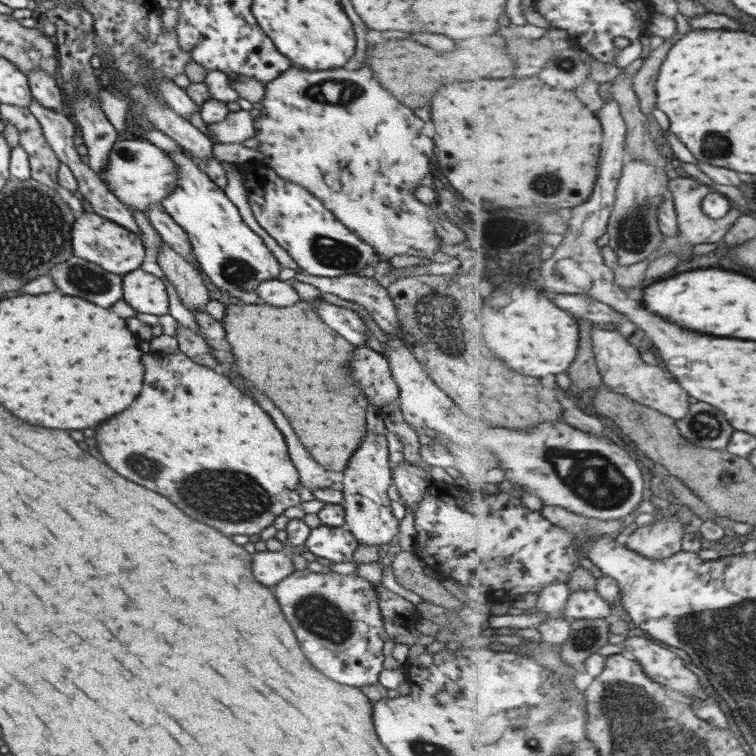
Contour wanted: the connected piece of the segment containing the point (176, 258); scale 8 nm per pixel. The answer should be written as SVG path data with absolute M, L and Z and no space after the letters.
M164 242L160 246L160 256L156 261L164 273L164 278L176 289L180 302L192 313L204 310L211 299L198 270Z

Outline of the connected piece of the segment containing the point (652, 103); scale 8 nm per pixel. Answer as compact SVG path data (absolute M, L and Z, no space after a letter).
M666 40L666 44L662 48L652 48L650 56L644 60L642 68L635 76L634 88L640 97L643 111L646 114L652 114L658 106L658 88L656 82L660 78L660 70L662 64L668 56L668 52L672 50L674 40Z

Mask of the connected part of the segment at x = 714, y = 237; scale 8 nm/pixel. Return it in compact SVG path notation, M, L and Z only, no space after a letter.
M682 174L671 181L671 189L673 190L672 197L675 199L677 206L681 236L677 237L678 240L672 242L672 237L666 235L662 246L655 251L669 253L687 249L684 246L698 246L698 244L704 244L704 242L710 242L712 244L712 242L724 241L730 229L733 228L736 221L743 215L743 210L735 205L728 216L721 219L712 218L704 210L704 200L706 200L707 196L710 196L710 193L714 192L714 189L712 186L705 185L697 178Z

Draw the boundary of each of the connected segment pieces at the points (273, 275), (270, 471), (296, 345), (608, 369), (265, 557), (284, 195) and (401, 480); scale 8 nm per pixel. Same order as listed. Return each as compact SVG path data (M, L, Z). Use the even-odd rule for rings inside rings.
M178 152L167 154L178 165L178 186L174 186L160 205L189 235L200 270L223 292L256 292L264 280L278 279L282 267L276 257L262 238L242 221L238 208L224 190L190 158Z
M156 352L156 354L144 354L142 356L142 366L144 366L144 382L142 382L142 390L138 394L138 398L134 400L134 404L128 406L128 410L124 410L122 414L116 414L112 418L108 418L106 422L102 422L102 426L96 430L96 444L98 444L98 452L102 454L104 462L116 470L120 476L146 486L166 498L170 498L186 516L200 520L202 524L208 524L216 530L220 530L224 536L234 536L234 534L260 534L264 528L274 525L274 520L282 515L287 508L298 507L302 500L297 494L297 487L300 484L299 472L294 468L294 464L288 458L288 448L284 442L282 432L274 426L272 418L248 396L244 396L240 390L234 388L234 384L224 376L222 372L217 372L206 366L202 366L196 362L192 362L186 354Z
M303 300L293 306L284 307L265 303L230 305L225 309L223 324L226 330L226 340L232 346L232 354L236 356L238 372L246 380L250 380L260 392L264 392L282 410L282 414L288 418L290 426L294 428L294 434L304 444L308 454L314 454L314 442L316 442L316 461L324 470L343 472L350 457L362 443L362 436L366 432L368 400L362 394L362 390L354 386L354 380L350 380L350 368L348 368L348 364L352 362L354 345L346 343L339 334L330 330L330 327L322 327L324 322L318 320L318 314L314 311L311 302ZM342 342L346 344L348 350L341 350ZM300 390L310 390L312 396L304 398L306 402L288 402L288 400L296 400L290 396L292 392L300 392Z
M598 324L592 328L592 336L603 379L614 392L625 394L638 403L658 409L677 421L690 414L693 405L690 393L680 384L678 377L672 371L667 370L663 365L648 364L642 358L640 349L618 330L602 329Z
M285 551L256 552L253 554L253 558L254 578L264 586L275 586L295 571L294 564Z
M242 162L237 166L243 178L248 204L258 224L306 273L328 278L359 275L369 264L378 260L374 247L343 225L306 187L278 176L274 169L262 162Z
M402 460L392 470L393 486L399 491L401 503L410 509L420 503L425 492L431 487L433 478L425 470L424 466L412 465L406 460Z

